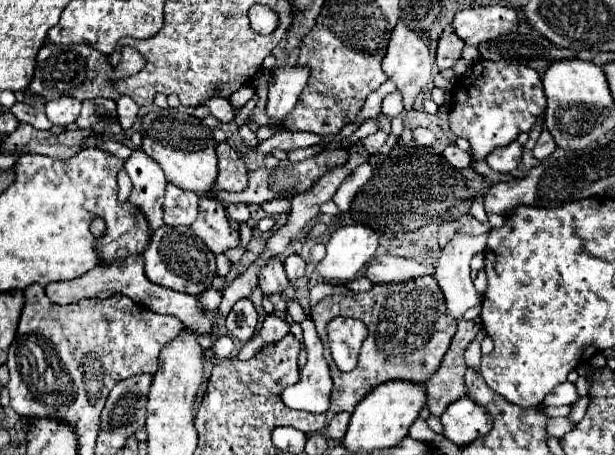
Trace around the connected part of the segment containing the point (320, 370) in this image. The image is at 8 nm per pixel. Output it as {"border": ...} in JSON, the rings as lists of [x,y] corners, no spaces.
{"border":[[[312,319],[302,321],[302,333],[308,361],[300,369],[300,381],[282,391],[282,401],[290,409],[326,413],[332,391],[332,379],[328,363],[324,359],[324,347]]]}

